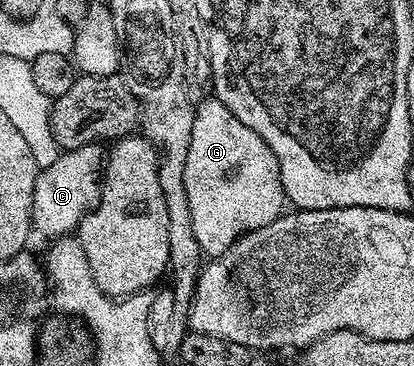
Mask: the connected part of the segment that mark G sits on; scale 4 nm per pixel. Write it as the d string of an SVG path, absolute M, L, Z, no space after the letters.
M215 96L196 106L194 132L190 132L190 148L186 152L184 183L186 200L190 204L190 222L194 224L194 240L198 240L201 255L209 259L225 254L245 234L262 229L286 210L280 165L274 152L270 152L270 144L266 144L254 128L246 128L246 124L242 124L242 120Z

